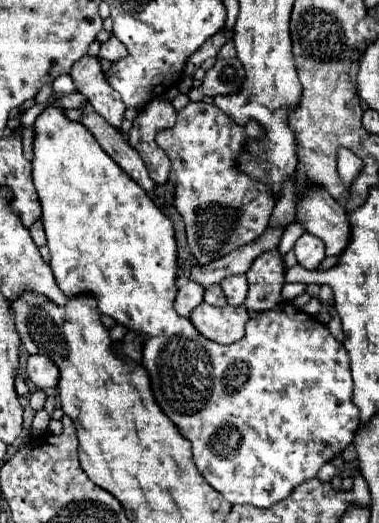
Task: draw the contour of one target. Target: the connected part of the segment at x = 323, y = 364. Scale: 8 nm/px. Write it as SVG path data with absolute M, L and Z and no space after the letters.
M47 107L37 119L35 119L35 145L33 145L33 183L39 193L39 201L43 207L43 225L47 233L47 247L41 247L41 257L45 263L49 263L49 251L51 251L51 269L55 275L55 281L59 289L65 293L65 297L79 297L79 295L91 295L97 299L97 311L101 315L113 317L119 325L123 325L129 331L141 333L143 335L143 361L141 365L147 369L149 379L151 379L151 391L161 407L161 411L175 423L181 435L191 441L193 447L193 461L199 469L199 473L205 477L207 483L215 491L219 491L231 505L237 503L247 503L253 507L271 507L273 503L279 503L289 497L293 487L299 483L311 479L317 475L319 467L327 463L331 457L335 457L341 449L345 449L353 441L353 433L359 427L359 409L353 405L351 395L353 395L353 379L351 379L351 369L349 369L349 355L343 347L343 343L335 341L333 335L329 333L327 325L319 323L315 317L299 311L291 303L283 303L281 307L275 307L271 311L261 313L259 317L249 319L247 323L247 333L241 341L233 345L219 345L209 339L205 339L187 317L181 317L173 309L173 301L177 295L175 279L177 279L177 243L175 243L175 231L173 223L169 217L165 217L155 203L149 199L149 195L99 147L95 137L75 121L69 121L63 115L63 109L59 107Z

